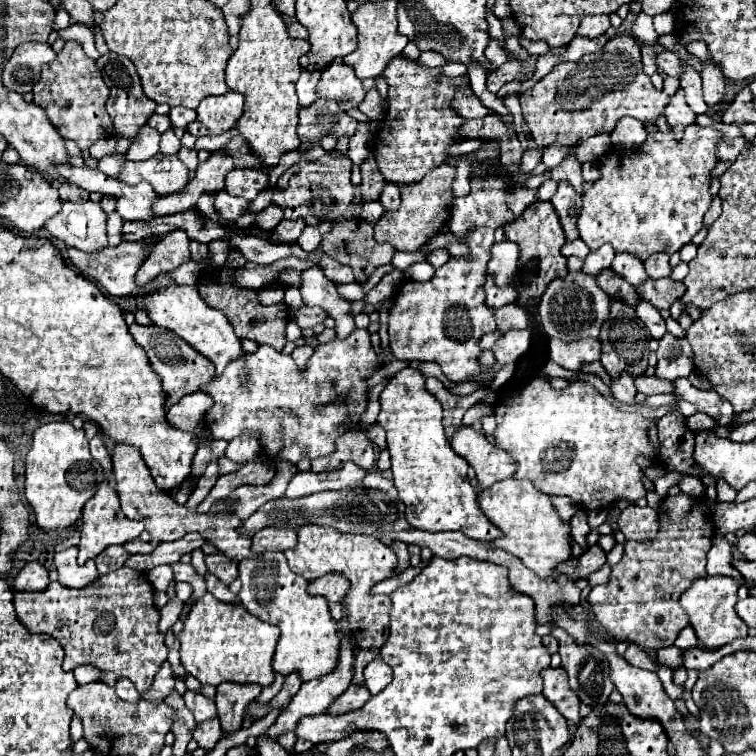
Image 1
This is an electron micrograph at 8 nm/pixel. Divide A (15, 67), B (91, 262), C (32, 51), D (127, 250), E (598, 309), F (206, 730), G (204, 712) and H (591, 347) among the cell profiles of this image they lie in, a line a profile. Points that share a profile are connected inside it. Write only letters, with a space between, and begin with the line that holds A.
A C
B D
E
F
G
H

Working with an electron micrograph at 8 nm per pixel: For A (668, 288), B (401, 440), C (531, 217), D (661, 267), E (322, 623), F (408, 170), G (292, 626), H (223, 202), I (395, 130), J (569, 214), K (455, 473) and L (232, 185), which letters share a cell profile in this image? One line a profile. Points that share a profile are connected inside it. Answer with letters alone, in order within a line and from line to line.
A
B K
C
D
E G
F I
H
J
L

